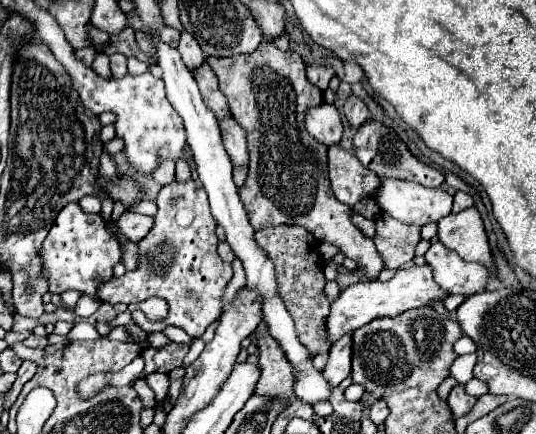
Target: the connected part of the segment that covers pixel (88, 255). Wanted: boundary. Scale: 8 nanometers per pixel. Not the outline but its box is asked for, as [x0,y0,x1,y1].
[43,202,121,300]

